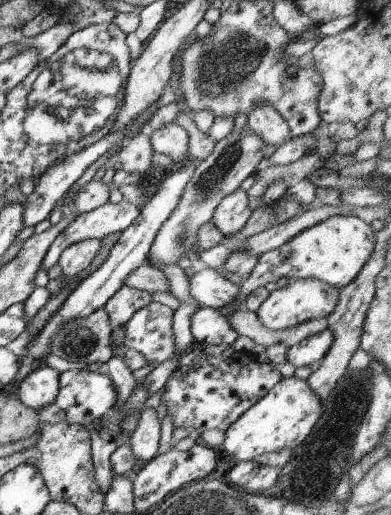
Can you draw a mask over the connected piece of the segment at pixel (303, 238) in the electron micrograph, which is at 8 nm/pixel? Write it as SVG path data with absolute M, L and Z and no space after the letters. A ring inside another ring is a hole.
M330 216L327 220L314 224L279 245L258 256L258 261L249 272L247 279L240 284L239 292L235 296L235 302L227 308L218 310L221 314L230 315L239 306L244 305L245 296L253 292L258 285L275 282L279 278L293 280L305 280L305 278L317 278L333 288L340 289L349 284L364 262L373 252L375 242L374 232L371 226L355 216Z

